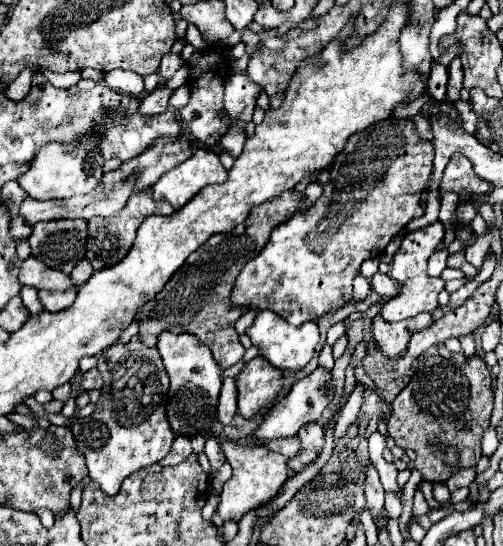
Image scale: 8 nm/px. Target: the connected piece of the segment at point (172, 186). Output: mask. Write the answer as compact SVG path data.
M197 148L189 160L163 174L151 186L151 194L155 200L165 200L179 210L207 184L221 184L225 180L227 170L223 168L219 156L213 150Z

